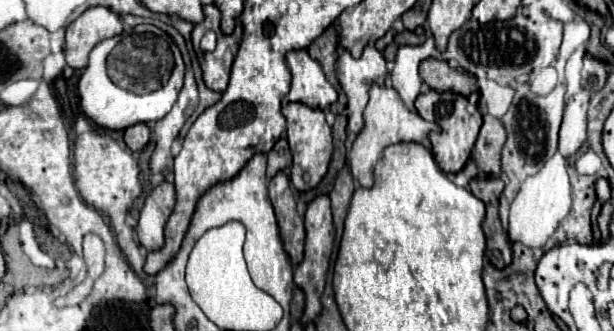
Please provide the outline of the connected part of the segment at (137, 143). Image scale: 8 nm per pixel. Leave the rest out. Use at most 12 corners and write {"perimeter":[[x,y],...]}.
{"perimeter":[[134,124],[124,132],[124,142],[132,152],[148,144],[146,124]]}

